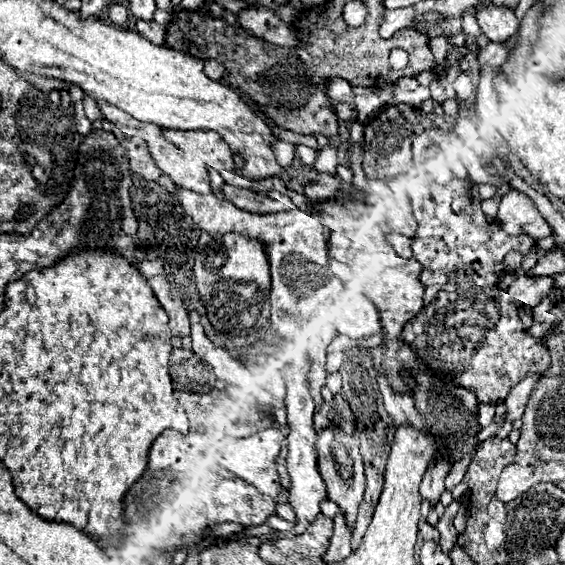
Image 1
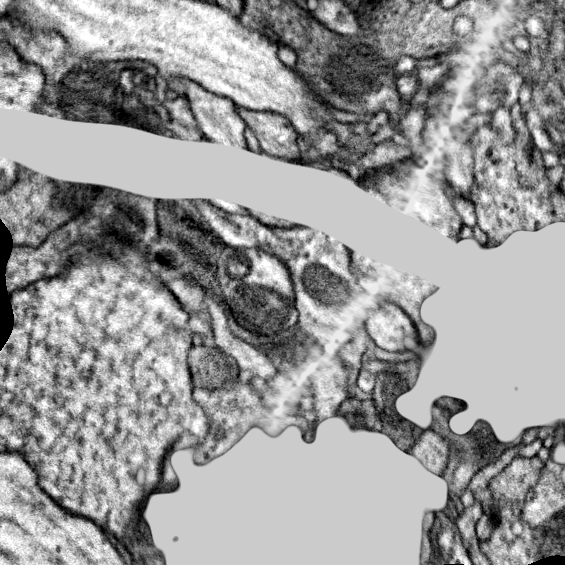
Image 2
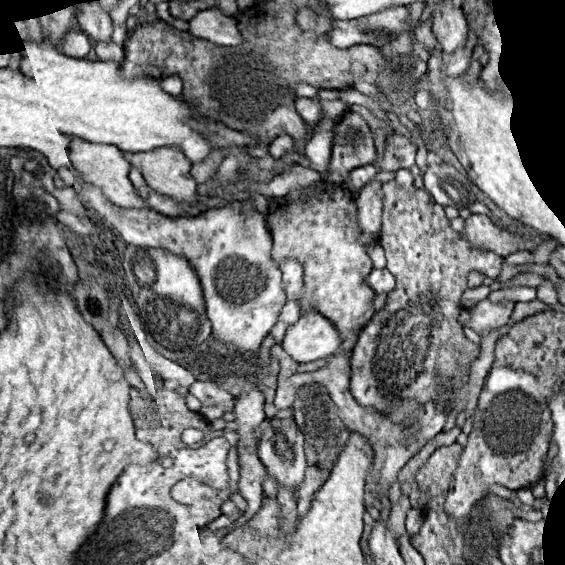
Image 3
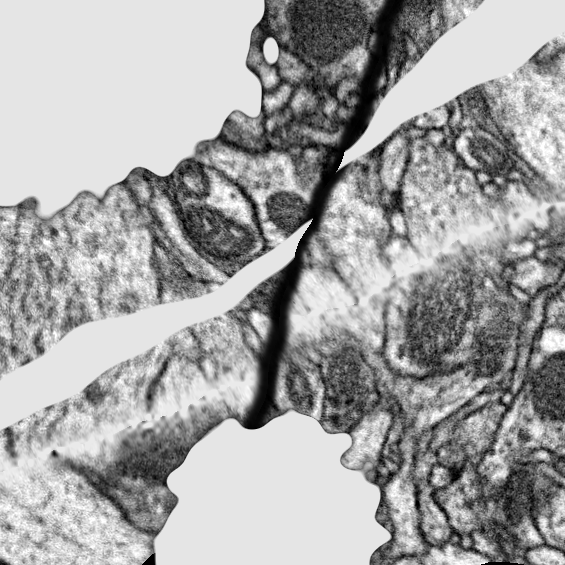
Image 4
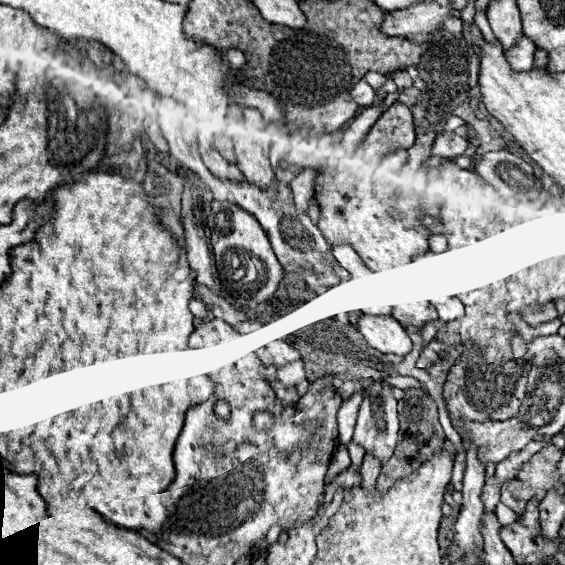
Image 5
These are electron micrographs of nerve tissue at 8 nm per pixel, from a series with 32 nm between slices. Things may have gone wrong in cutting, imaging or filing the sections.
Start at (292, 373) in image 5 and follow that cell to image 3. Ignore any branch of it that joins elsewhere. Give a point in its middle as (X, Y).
(211, 412)

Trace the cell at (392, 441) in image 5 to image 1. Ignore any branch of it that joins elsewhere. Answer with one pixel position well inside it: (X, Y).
(343, 472)

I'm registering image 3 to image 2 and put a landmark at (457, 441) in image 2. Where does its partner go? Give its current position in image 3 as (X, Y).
(382, 438)

